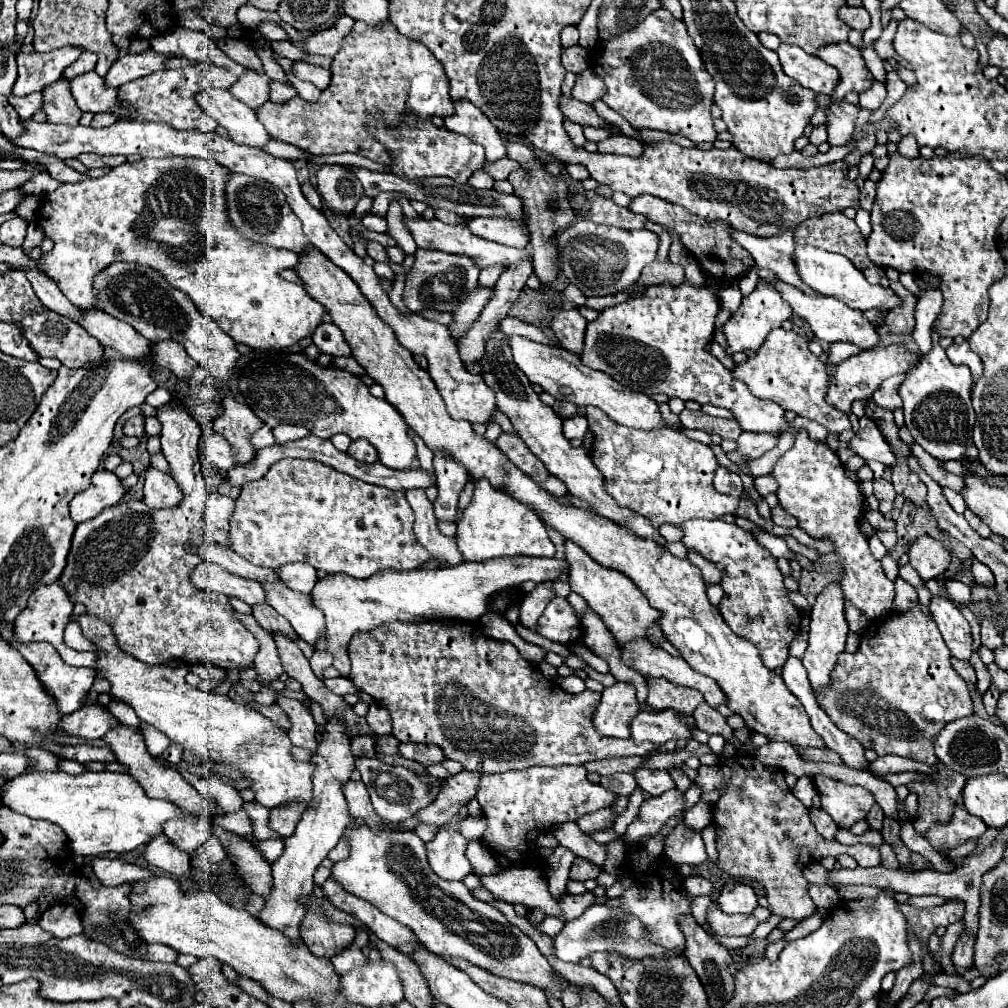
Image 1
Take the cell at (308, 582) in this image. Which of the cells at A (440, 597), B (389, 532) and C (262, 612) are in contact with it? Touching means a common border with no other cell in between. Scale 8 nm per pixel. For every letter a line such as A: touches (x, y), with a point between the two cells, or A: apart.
A: touches (313, 586)
B: touches (298, 561)
C: apart

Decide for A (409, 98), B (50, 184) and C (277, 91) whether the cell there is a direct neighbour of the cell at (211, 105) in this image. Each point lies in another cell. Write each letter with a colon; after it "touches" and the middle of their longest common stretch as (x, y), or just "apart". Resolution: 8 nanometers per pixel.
A: touches (262, 124)
B: apart
C: apart

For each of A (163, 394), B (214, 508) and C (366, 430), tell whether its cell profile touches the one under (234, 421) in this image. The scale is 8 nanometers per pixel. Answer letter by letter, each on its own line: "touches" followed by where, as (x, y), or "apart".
A: apart
B: apart
C: touches (253, 412)

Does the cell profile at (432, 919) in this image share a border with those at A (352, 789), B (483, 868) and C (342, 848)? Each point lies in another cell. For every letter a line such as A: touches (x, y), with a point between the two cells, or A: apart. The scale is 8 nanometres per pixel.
A: touches (381, 831)
B: apart
C: touches (349, 851)

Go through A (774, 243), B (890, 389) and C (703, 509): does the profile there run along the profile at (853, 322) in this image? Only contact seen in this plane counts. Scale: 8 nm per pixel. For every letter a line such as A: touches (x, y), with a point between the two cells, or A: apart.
A: touches (798, 288)
B: apart
C: apart

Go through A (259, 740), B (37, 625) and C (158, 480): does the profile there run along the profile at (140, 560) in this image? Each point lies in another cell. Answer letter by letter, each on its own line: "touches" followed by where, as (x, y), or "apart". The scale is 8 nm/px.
A: touches (116, 641)
B: touches (65, 591)
C: touches (170, 507)

